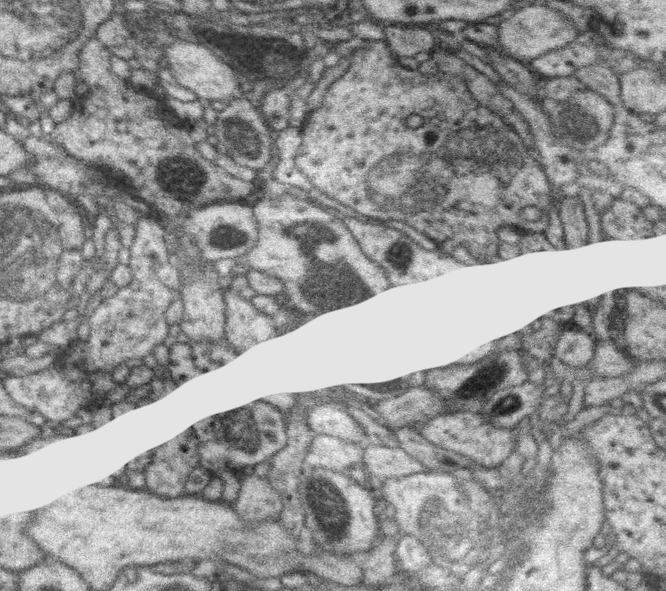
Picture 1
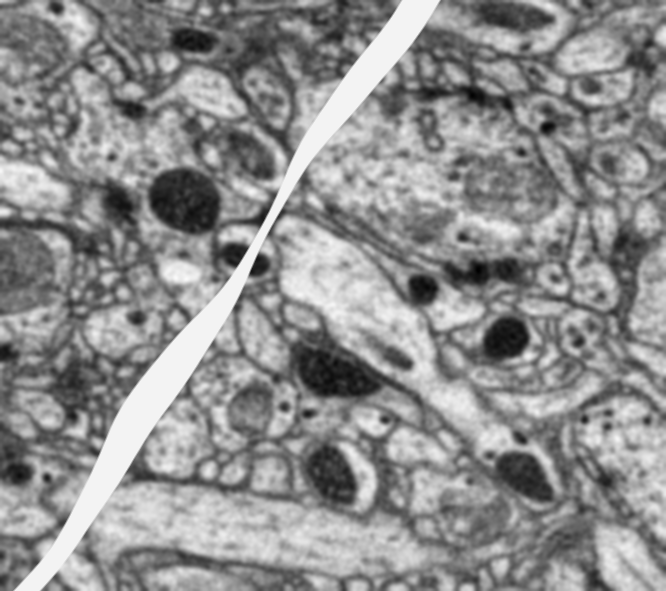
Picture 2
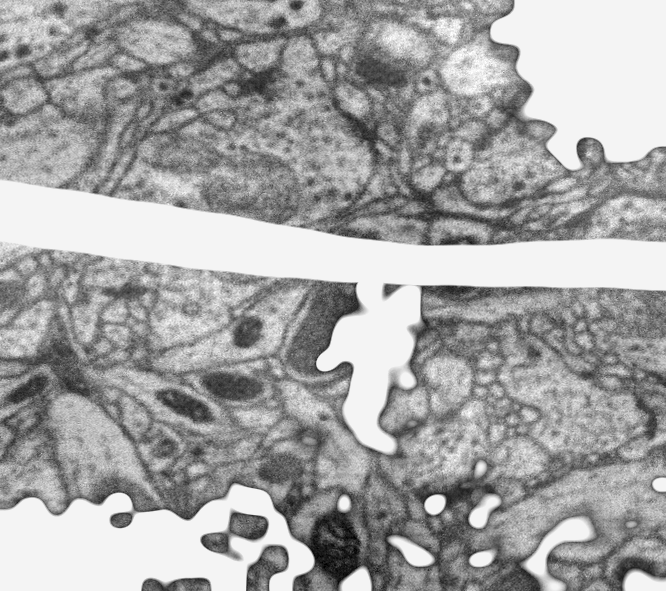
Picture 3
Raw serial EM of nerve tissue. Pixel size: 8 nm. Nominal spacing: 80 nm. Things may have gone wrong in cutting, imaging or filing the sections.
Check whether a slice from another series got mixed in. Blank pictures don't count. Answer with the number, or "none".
none

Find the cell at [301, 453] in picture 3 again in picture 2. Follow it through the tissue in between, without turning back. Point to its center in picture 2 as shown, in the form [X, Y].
[409, 446]

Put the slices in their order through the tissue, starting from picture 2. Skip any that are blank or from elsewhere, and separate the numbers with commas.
2, 1, 3

